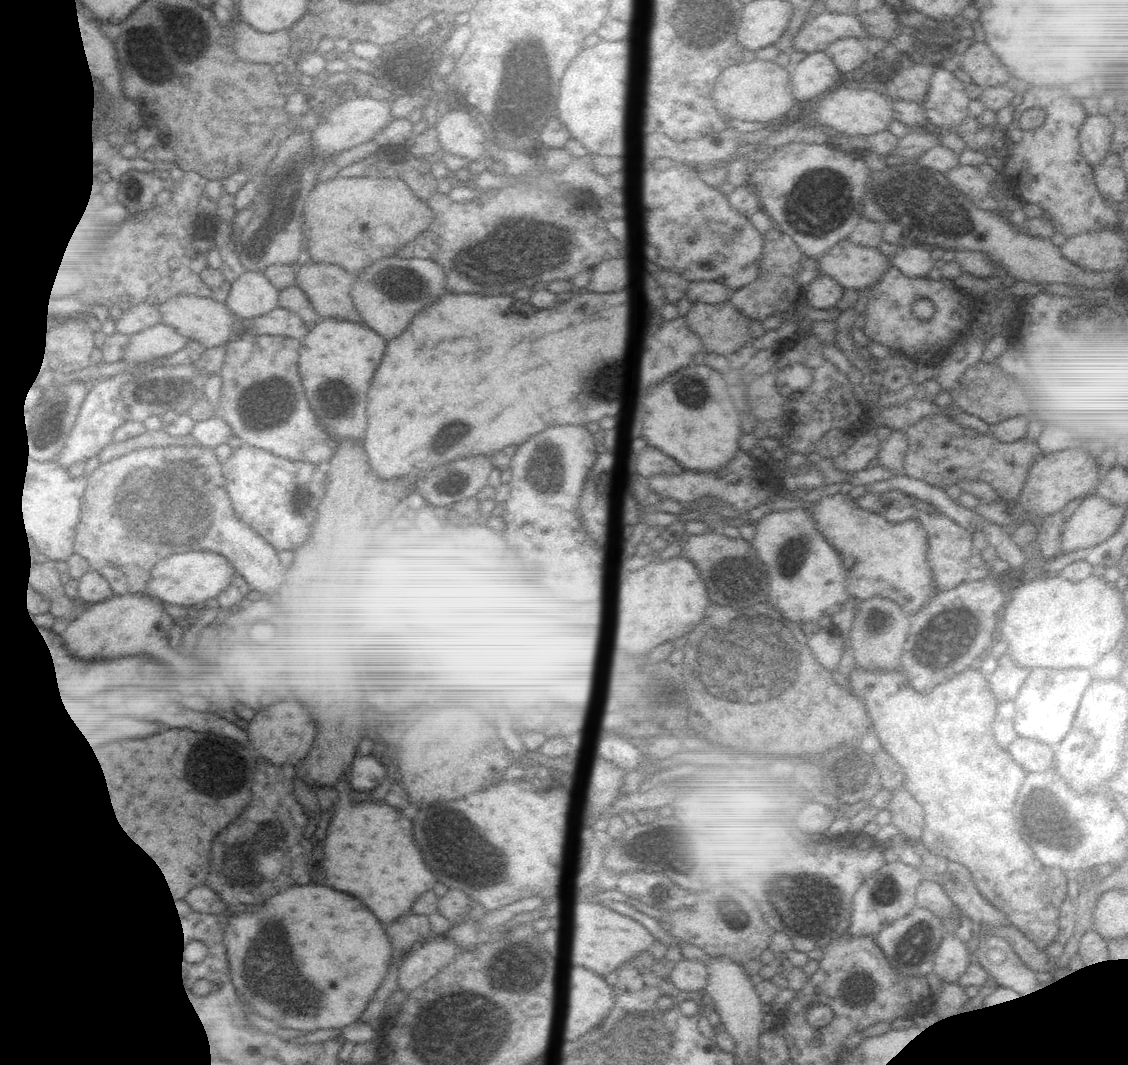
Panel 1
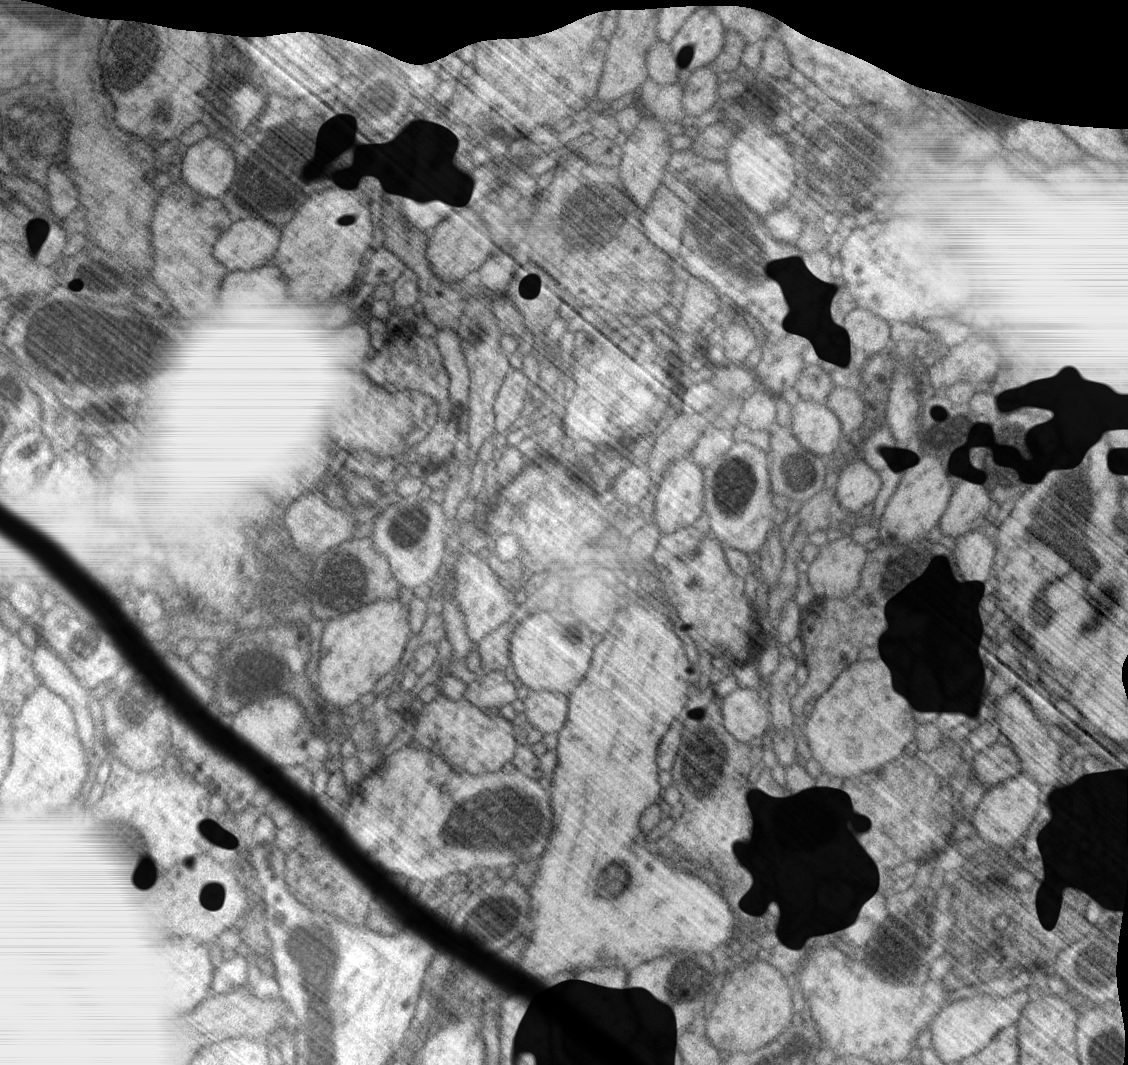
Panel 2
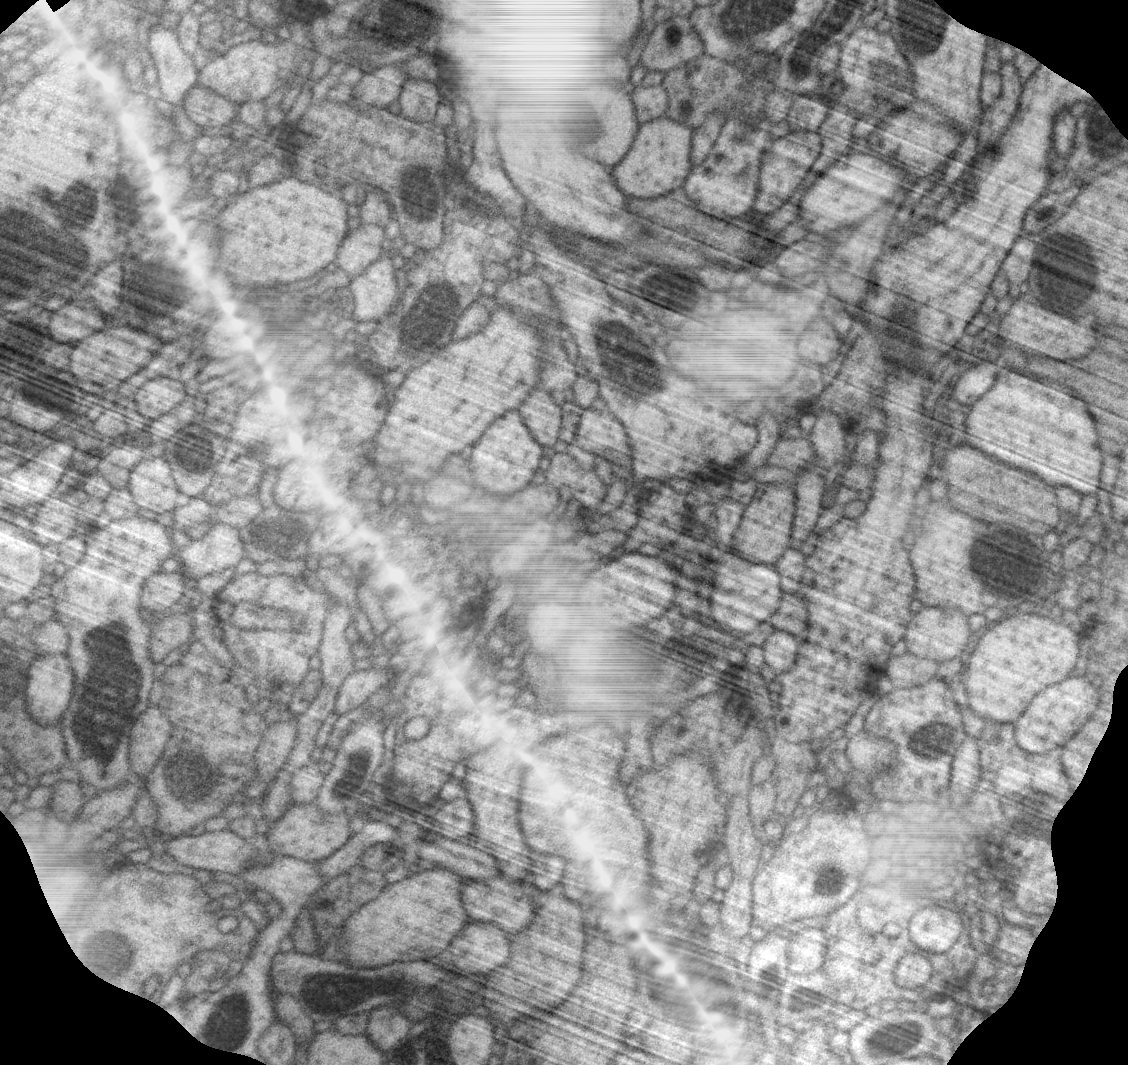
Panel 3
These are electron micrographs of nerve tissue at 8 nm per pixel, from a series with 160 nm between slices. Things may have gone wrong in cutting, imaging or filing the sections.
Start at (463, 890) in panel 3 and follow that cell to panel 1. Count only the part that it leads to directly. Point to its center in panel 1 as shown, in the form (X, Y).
(1045, 705)

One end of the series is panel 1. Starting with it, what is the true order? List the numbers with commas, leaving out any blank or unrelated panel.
1, 2, 3

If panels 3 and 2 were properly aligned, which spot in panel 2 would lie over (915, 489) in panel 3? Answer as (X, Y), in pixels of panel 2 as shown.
(237, 854)

